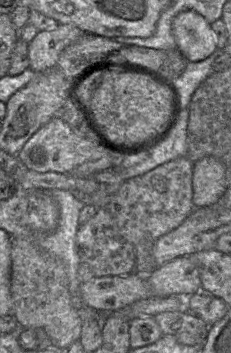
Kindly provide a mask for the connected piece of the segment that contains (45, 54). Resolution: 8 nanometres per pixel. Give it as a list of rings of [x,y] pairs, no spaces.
[[[59,24],[51,30],[41,30],[28,43],[30,69],[47,72],[57,65],[61,52],[77,41],[84,32],[71,24]]]

